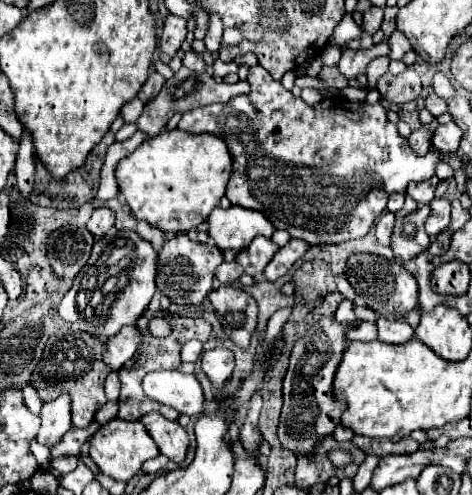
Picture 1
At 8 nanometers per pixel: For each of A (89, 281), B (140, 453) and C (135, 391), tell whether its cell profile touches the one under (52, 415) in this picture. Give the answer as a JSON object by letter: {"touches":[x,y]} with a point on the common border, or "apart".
{"A":"apart","B":"apart","C":"apart"}

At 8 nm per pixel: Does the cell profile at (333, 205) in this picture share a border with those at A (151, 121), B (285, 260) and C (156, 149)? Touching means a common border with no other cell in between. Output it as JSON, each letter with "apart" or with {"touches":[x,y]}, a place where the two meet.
{"A":{"touches":[222,103]},"B":{"touches":[301,240]},"C":{"touches":[226,146]}}

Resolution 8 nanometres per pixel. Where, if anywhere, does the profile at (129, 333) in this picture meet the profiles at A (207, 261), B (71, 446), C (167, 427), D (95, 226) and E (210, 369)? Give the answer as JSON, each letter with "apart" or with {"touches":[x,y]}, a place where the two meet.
{"A":"apart","B":"apart","C":"apart","D":"apart","E":"apart"}

